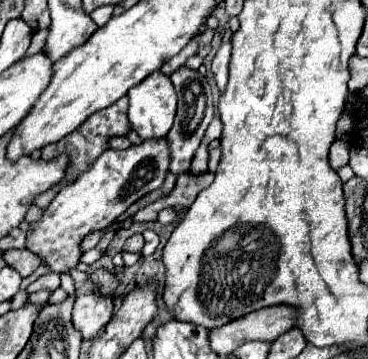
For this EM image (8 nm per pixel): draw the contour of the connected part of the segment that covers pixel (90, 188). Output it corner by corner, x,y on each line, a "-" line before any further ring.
158,139
158,141
144,141
142,145
132,145
126,151
114,151
108,149
104,151
84,173
78,175
76,181
68,183
66,187
62,187
58,191
58,195
50,201
50,205
42,211
42,217
34,223
30,223
30,229
26,233
26,249
36,253
48,267
52,273
68,273
70,269
76,269
76,265
80,263
82,257
82,239
94,231
102,231
108,225
112,225
134,201
138,201
140,197
144,197
146,193
154,191
160,187
160,183
164,181
166,173
168,173
168,165
170,165
170,147
166,143
166,139

